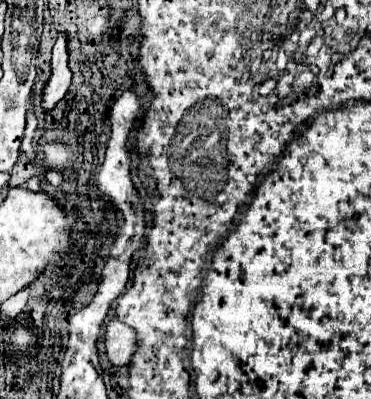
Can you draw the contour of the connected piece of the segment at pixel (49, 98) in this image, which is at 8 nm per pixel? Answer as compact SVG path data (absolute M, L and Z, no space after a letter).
M66 34L58 36L54 48L52 48L52 62L50 62L50 78L44 84L42 90L42 108L44 112L50 112L68 92L72 72L68 68L68 50L66 50Z

